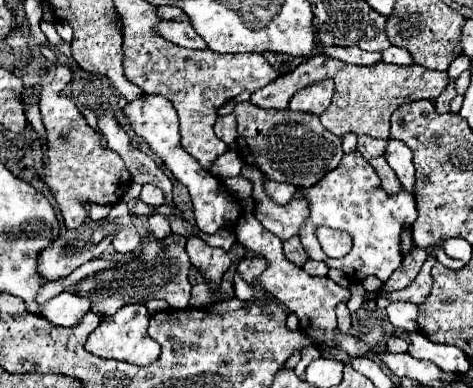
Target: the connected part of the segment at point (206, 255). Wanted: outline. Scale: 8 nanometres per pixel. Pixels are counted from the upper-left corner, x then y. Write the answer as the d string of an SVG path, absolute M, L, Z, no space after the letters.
M190 234L186 238L186 252L192 260L192 264L202 272L206 282L216 286L222 278L222 274L240 262L240 258L246 256L246 248L240 242L234 242L230 250L224 248L210 248L204 240L200 240L196 234Z

